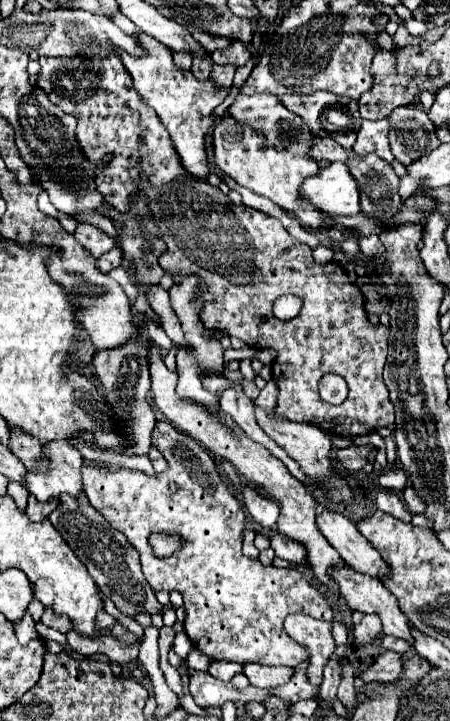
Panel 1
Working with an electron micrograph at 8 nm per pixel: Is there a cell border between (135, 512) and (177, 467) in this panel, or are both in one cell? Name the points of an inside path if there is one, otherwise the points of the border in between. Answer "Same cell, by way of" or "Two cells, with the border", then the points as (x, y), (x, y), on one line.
Same cell, by way of (141, 504)

